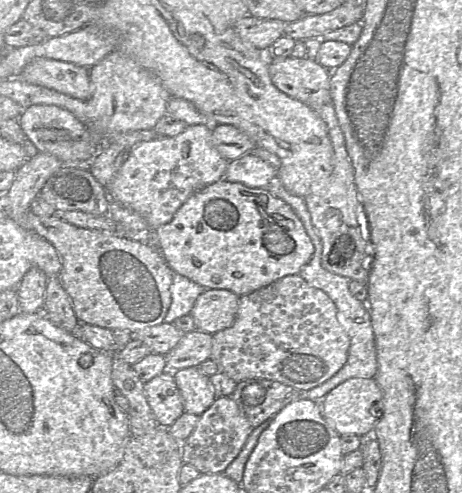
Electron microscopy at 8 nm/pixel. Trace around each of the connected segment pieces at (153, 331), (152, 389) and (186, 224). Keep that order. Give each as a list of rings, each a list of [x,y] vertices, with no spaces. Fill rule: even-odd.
[[[162,322],[161,324],[131,333],[131,339],[138,339],[147,345],[151,353],[165,355],[172,350],[184,332],[173,323]]]
[[[166,370],[144,384],[147,402],[159,425],[170,427],[185,411],[173,372]]]
[[[225,179],[196,192],[179,208],[171,222],[154,232],[154,246],[169,268],[208,289],[224,289],[241,297],[277,280],[297,275],[310,261],[314,246],[292,208],[266,188],[249,188]]]

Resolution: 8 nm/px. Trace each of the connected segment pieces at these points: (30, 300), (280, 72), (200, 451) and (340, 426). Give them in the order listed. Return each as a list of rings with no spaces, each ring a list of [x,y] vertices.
[[[31,267],[17,286],[19,313],[44,312],[48,277],[38,267]]]
[[[289,56],[281,61],[269,61],[269,74],[278,90],[306,104],[316,112],[331,103],[329,71],[316,60]]]
[[[231,396],[217,397],[211,406],[199,416],[194,430],[182,442],[182,461],[184,464],[194,466],[201,474],[223,473],[239,454],[253,429]]]
[[[350,378],[333,388],[319,402],[323,416],[340,435],[368,438],[382,413],[382,391],[374,378]]]

